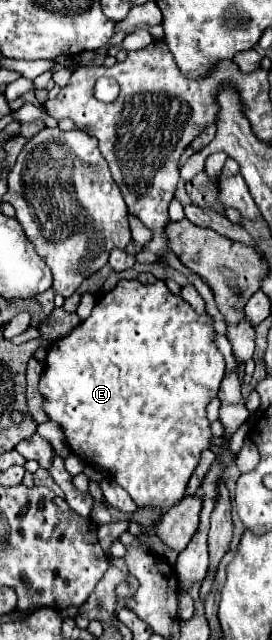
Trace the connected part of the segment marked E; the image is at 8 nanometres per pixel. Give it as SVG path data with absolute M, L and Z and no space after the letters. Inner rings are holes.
M137 279L119 281L115 285L115 289L111 289L109 293L105 293L101 297L101 301L97 301L97 305L93 307L93 313L87 321L79 323L69 335L65 335L49 345L47 357L45 357L45 371L39 381L39 393L45 399L43 411L47 413L47 421L55 421L63 429L69 448L87 465L93 466L95 463L99 467L105 467L113 475L113 479L131 495L131 499L137 505L155 505L157 509L173 507L175 503L179 503L185 497L185 487L187 487L187 481L189 481L193 469L199 463L199 455L201 455L201 451L209 449L209 439L213 437L211 429L209 429L205 407L209 405L209 401L213 397L217 397L221 379L225 375L225 359L223 359L221 351L217 349L217 345L213 343L213 335L215 335L215 329L213 329L211 317L207 313L203 313L203 315L195 313L191 309L191 305L185 305L185 301L181 301L179 295L173 295L163 281L155 281L153 285L143 285Z

